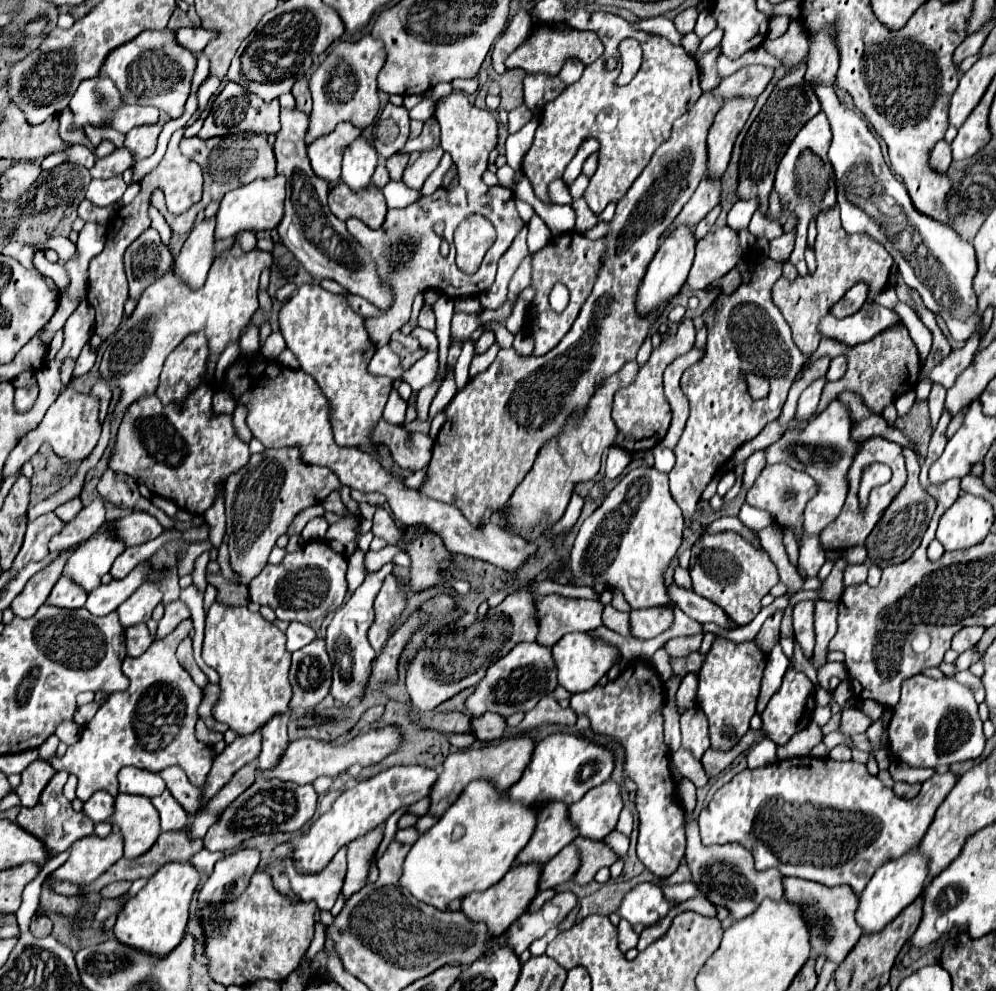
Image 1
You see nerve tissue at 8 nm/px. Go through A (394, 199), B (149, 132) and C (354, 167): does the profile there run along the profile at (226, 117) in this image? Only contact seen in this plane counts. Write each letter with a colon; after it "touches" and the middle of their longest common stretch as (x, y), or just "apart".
A: apart
B: apart
C: apart

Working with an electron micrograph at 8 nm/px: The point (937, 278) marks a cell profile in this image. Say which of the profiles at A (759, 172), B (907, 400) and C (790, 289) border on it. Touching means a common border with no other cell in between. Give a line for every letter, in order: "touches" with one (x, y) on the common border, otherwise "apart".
A: touches (816, 97)
B: apart
C: touches (866, 233)

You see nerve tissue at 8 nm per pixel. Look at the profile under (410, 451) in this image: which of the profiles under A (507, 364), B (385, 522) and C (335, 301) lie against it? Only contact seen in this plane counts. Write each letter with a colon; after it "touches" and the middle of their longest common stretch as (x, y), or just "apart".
A: touches (431, 453)
B: apart
C: touches (371, 432)

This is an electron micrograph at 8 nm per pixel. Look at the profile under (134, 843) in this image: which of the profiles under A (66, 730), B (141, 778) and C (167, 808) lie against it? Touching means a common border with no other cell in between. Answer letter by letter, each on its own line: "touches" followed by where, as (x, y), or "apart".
A: apart
B: touches (135, 794)
C: touches (157, 812)

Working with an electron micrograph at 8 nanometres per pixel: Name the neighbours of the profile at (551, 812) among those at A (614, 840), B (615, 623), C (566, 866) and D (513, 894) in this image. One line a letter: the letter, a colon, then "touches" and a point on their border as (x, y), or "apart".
A: apart
B: apart
C: touches (558, 852)
D: touches (529, 862)

